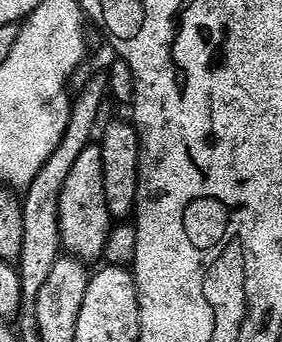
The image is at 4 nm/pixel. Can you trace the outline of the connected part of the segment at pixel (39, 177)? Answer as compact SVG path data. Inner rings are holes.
M102 72L95 73L83 85L79 94L74 94L71 110L69 111L69 123L65 123L65 135L61 135L61 143L53 147L53 155L41 163L41 171L33 175L33 179L22 190L21 198L24 213L24 227L22 228L22 244L17 260L19 278L21 279L21 291L24 302L34 302L37 291L48 278L53 263L61 253L59 244L59 200L61 199L61 187L73 167L77 155L85 151L85 147L92 144L91 124L99 117L99 108L103 105L103 93L108 92L107 78Z

